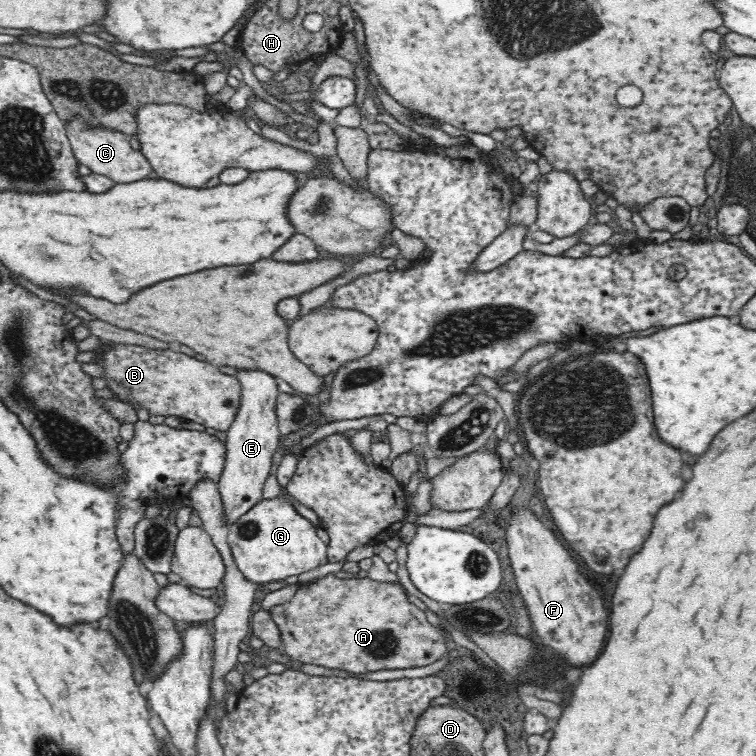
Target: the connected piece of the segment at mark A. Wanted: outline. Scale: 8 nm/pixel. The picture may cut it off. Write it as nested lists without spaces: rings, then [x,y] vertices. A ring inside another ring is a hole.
[[[328,574],[300,587],[296,596],[270,610],[282,633],[286,654],[303,664],[341,669],[353,676],[382,669],[422,668],[446,654],[447,639],[428,620],[425,612],[408,601],[402,584],[378,583],[366,578],[338,578]]]

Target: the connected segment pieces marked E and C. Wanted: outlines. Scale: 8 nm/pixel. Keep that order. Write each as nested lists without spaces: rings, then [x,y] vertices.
[[[240,370],[236,375],[242,387],[238,414],[226,431],[226,458],[222,474],[217,480],[222,500],[223,524],[228,529],[238,518],[250,513],[262,503],[264,482],[270,476],[274,453],[279,448],[282,435],[279,431],[276,406],[279,390],[275,378],[265,372]]]
[[[76,114],[70,124],[64,124],[66,137],[68,137],[73,155],[78,165],[86,166],[94,174],[109,178],[114,184],[136,182],[137,180],[150,179],[154,174],[154,167],[142,151],[134,150],[130,144],[131,138],[122,132],[112,132],[108,128],[90,128],[81,114]]]

